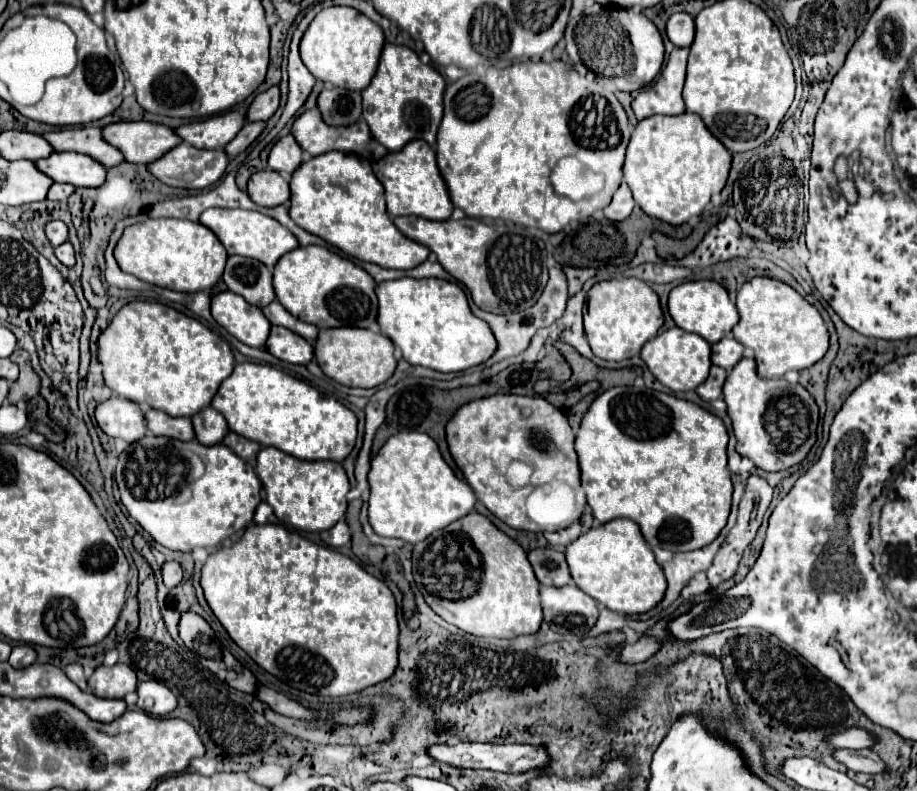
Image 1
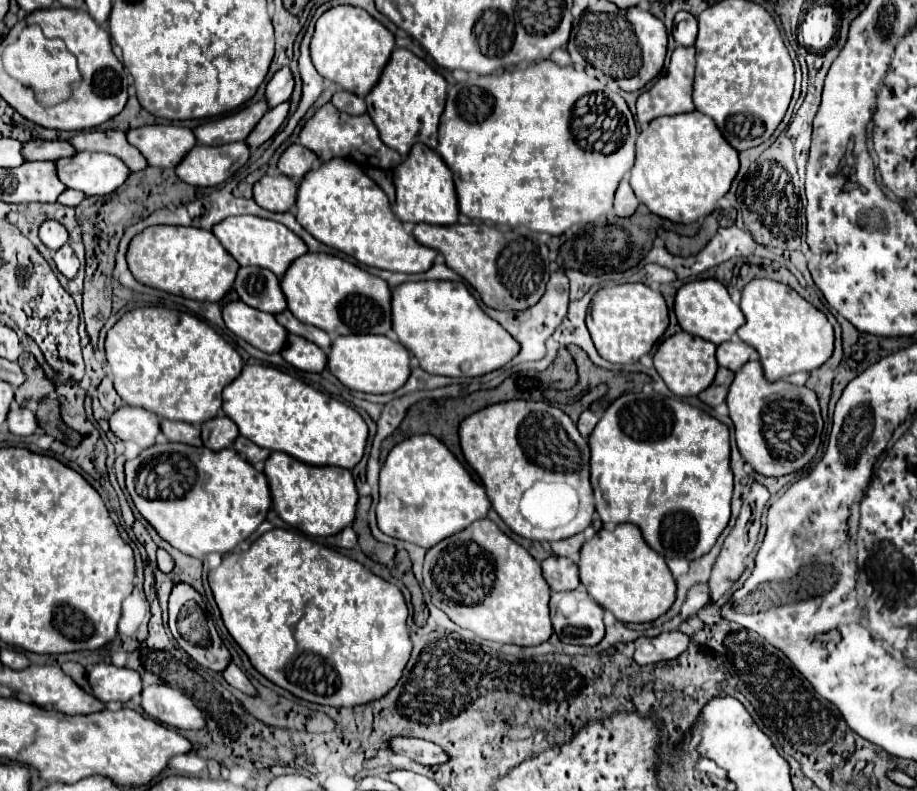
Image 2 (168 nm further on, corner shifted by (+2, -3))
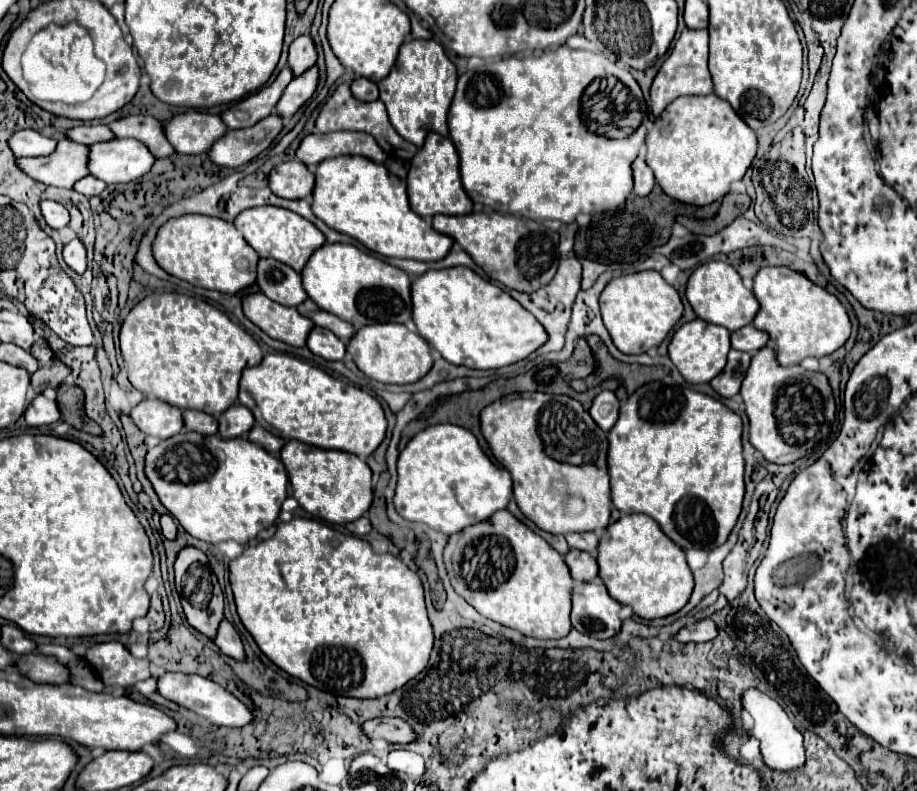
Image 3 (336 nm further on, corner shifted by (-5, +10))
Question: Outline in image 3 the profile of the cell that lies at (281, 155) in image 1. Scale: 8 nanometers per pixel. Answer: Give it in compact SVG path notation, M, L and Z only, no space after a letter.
M330 132L330 134L308 134L296 150L296 158L306 166L316 166L326 158L334 156L366 156L378 164L386 160L382 148L370 134L364 132Z

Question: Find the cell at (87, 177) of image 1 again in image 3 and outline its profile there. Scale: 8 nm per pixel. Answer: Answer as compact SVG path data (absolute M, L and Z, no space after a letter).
M118 140L98 142L90 146L88 170L92 176L104 180L106 184L130 182L144 176L154 164L150 150L138 140Z

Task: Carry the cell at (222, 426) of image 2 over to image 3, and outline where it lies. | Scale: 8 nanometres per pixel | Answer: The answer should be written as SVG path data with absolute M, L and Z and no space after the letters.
M234 404L226 412L222 412L220 422L222 422L220 436L224 436L224 438L238 438L238 436L248 434L248 430L254 424L254 416L242 404Z

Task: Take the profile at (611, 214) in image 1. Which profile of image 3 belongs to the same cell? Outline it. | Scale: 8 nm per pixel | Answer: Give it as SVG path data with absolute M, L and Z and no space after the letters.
M644 150L632 164L632 176L634 176L634 192L636 196L648 196L654 186L654 174L644 162Z

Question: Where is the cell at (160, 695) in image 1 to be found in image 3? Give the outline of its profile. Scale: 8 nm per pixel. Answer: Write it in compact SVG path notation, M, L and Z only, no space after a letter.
M164 672L162 676L158 676L158 692L166 700L198 714L198 718L202 718L202 720L206 720L208 724L214 724L214 726L234 726L236 728L236 726L246 726L248 722L252 722L252 712L238 698L234 698L222 686L216 686L216 682L212 682L208 678L202 678L198 674Z

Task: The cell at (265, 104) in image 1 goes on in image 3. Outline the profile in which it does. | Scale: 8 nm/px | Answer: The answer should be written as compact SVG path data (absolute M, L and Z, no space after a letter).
M298 36L288 50L288 68L292 70L294 76L304 74L304 70L312 68L316 62L316 48L312 38L306 36Z

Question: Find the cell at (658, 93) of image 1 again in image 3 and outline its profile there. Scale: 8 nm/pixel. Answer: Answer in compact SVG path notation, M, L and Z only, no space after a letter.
M684 28L676 40L674 50L658 70L652 88L650 88L650 108L658 116L672 100L680 96L704 96L712 92L712 80L708 72L708 30L690 30Z

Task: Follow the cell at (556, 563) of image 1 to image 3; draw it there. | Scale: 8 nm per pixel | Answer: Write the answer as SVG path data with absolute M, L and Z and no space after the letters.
M570 548L570 552L564 556L564 562L568 564L574 582L590 582L598 574L596 558L590 552Z

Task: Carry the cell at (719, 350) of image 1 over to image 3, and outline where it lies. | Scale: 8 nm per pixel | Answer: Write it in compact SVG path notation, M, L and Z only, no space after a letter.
M748 324L748 326L732 332L730 340L732 340L732 348L734 348L734 350L754 354L754 352L758 352L762 346L766 346L770 338L768 338L766 332L756 330L752 324Z

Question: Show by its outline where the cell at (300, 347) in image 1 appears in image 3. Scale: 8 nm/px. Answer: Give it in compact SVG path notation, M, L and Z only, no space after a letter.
M314 326L310 330L306 346L310 348L312 354L316 354L324 360L342 360L342 356L346 354L344 342L340 342L340 338L334 336L330 330L322 330L318 326Z

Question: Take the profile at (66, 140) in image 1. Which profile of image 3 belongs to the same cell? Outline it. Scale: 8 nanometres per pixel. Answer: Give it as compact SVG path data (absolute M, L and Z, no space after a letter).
M142 114L126 116L108 124L108 128L116 138L136 138L144 142L148 150L152 150L154 158L164 158L174 154L174 148L168 144L162 132L162 122L156 120L154 116L142 116Z

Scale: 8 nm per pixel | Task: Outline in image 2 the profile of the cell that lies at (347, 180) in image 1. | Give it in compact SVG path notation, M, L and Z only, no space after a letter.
M341 157L321 163L303 177L297 193L297 221L317 241L377 269L423 273L433 265L437 255L437 251L421 245L405 229L383 189L355 163Z

